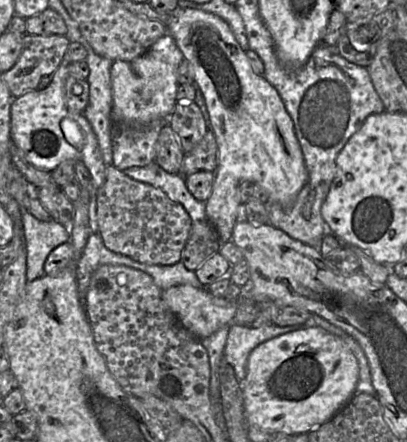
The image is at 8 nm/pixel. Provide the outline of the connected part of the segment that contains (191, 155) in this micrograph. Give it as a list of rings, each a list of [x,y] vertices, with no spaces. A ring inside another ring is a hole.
[[[213,130],[207,131],[203,139],[184,154],[180,174],[188,176],[198,171],[215,172],[218,166],[218,145]]]

